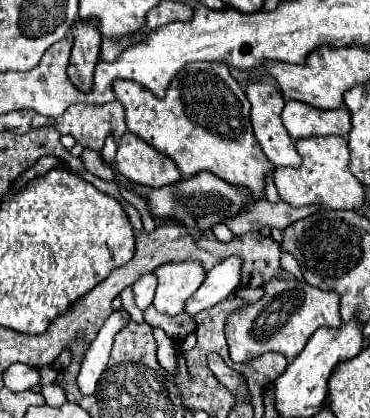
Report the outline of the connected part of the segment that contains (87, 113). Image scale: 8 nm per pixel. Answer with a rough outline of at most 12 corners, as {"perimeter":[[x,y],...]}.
{"perimeter":[[73,104],[55,126],[101,150],[127,132],[125,108]]}

